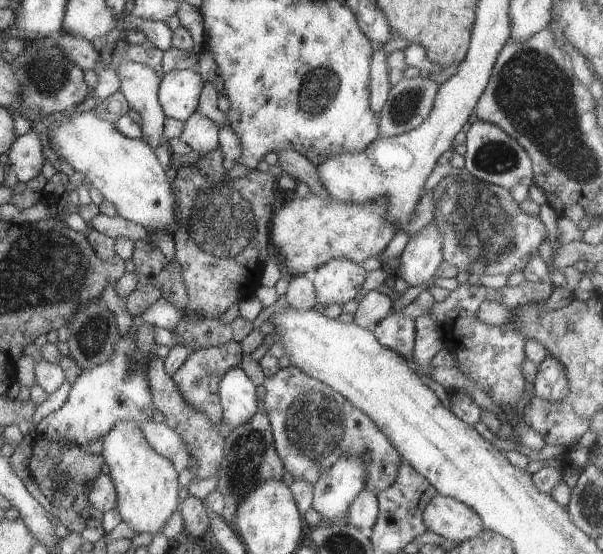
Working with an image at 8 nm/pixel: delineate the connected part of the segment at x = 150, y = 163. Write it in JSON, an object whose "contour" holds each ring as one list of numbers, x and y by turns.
{"contour":[[93,110,74,112,55,112,51,114,55,121,49,126,47,140,49,149,59,160,64,160,75,170,85,176,86,182,92,184,95,189,103,194,105,200,113,202,118,211,118,215,130,220,139,226,143,226,149,233,164,231,173,233,175,228,175,196,171,190,171,182,165,176,166,169,160,163,157,151,154,151,149,144,145,144,141,139,131,139,121,134,111,120,99,118]]}

